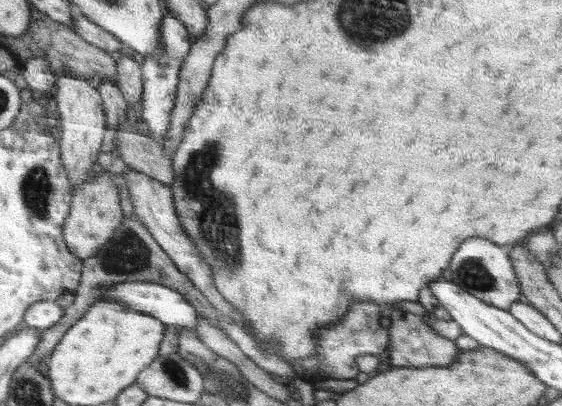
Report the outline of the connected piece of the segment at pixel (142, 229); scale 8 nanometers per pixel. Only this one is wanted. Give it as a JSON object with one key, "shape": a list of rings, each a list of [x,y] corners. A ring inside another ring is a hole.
{"shape":[[[133,213],[120,229],[116,231],[114,237],[104,248],[92,258],[85,260],[83,284],[76,292],[77,299],[74,305],[65,312],[64,318],[53,328],[43,330],[42,343],[39,350],[28,360],[28,364],[40,367],[42,359],[49,362],[54,350],[68,333],[94,306],[103,299],[108,288],[115,286],[116,283],[124,282],[158,282],[165,286],[178,290],[202,316],[219,326],[218,310],[211,304],[210,300],[197,288],[188,275],[182,272],[173,258],[162,248],[162,245],[154,238],[148,226]]]}

